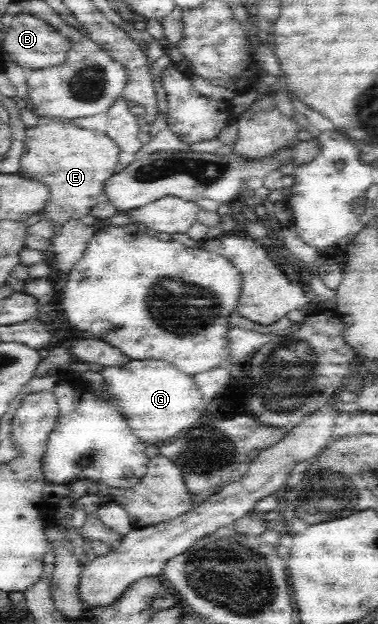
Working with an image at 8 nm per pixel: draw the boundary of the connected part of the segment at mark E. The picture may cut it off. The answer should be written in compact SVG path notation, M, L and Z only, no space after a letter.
M43 121L35 127L26 129L24 139L26 151L21 155L19 174L23 178L39 181L48 187L50 197L44 210L47 219L55 223L56 231L62 221L70 217L80 217L90 213L90 209L103 197L106 180L116 173L120 148L104 132L88 130L72 123L60 121Z

